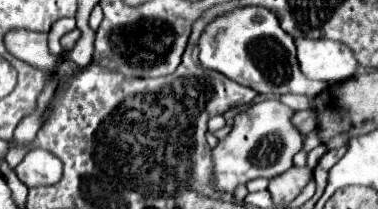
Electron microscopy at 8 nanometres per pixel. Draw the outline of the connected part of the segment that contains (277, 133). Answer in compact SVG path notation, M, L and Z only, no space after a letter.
M262 100L234 118L232 132L218 142L214 154L214 186L222 192L234 192L238 184L252 178L274 178L292 168L294 154L302 148L302 134L292 124L294 110L280 100Z

